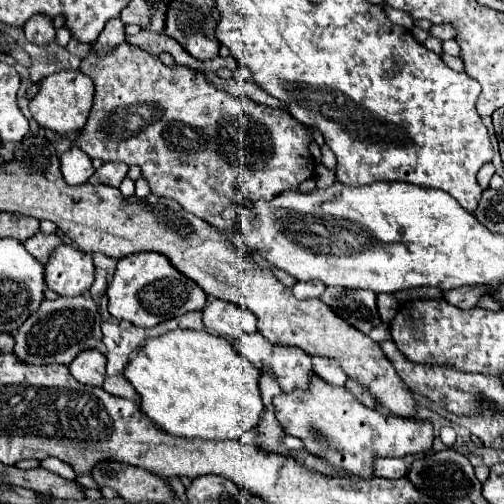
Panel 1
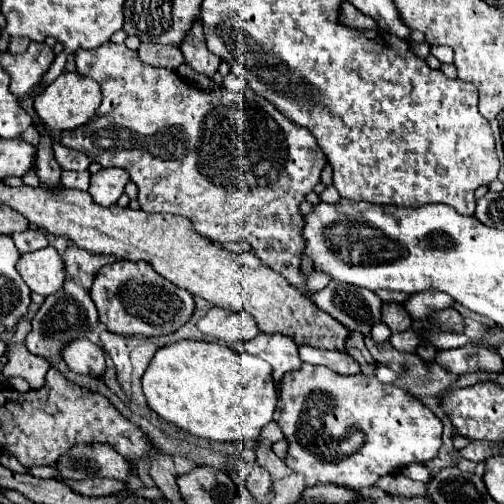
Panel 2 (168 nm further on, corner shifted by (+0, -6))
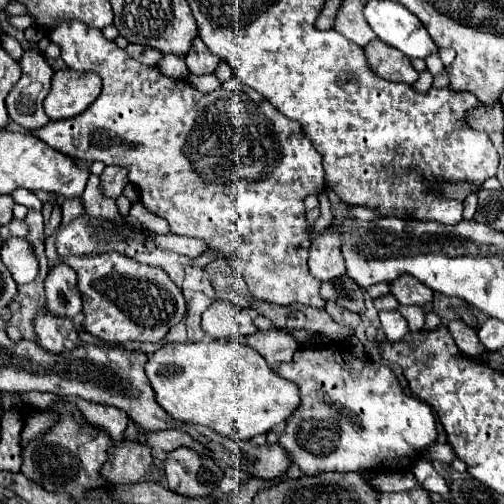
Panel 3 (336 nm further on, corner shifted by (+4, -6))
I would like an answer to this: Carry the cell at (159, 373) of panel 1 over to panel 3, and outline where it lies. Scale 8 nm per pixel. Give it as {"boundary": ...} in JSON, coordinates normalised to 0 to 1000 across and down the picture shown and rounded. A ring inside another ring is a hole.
{"boundary":[[[460,677],[329,681],[317,696],[294,704],[290,744],[310,780],[310,796],[345,831],[409,843],[425,851],[429,859],[448,863],[456,871],[500,871],[508,863],[540,855],[540,847],[567,835],[579,823],[579,815],[591,812],[591,800],[595,800],[587,760],[560,752],[544,732],[532,728],[528,712],[520,712],[520,704],[512,704],[512,696],[504,696],[500,688],[480,681],[460,681]]]}

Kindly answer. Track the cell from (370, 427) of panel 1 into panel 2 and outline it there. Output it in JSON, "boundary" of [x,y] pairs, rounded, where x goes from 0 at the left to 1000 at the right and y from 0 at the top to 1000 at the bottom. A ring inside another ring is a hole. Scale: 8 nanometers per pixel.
{"boundary":[[[603,720],[591,736],[563,744],[556,764],[556,831],[552,843],[575,883],[567,903],[567,923],[583,938],[599,938],[607,950],[607,966],[623,966],[631,958],[667,958],[702,974],[722,966],[738,966],[754,946],[821,919],[845,919],[865,907],[877,875],[877,839],[873,831],[841,808],[833,796],[806,784],[798,772],[782,764],[762,764],[746,748],[726,752],[722,744],[667,744],[663,736],[631,724]],[[718,855],[722,883],[702,903],[679,903],[671,891],[671,871]]]}

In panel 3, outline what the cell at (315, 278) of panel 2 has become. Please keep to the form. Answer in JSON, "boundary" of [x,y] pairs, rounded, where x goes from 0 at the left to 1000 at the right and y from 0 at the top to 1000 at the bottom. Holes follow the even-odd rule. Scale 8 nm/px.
{"boundary":[[[655,446],[639,458],[639,466],[631,474],[619,478],[611,530],[627,554],[651,558],[651,554],[687,546],[687,526],[683,526],[683,510],[675,502],[675,490],[679,490],[679,478],[655,454]]]}

